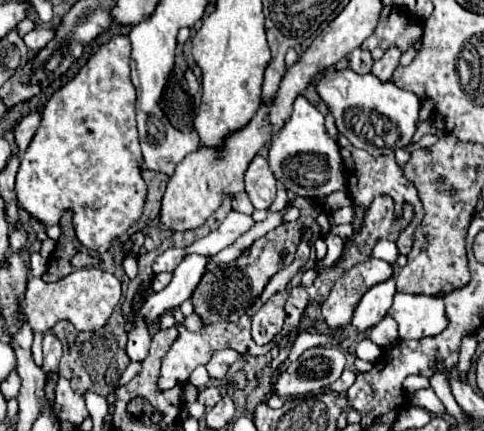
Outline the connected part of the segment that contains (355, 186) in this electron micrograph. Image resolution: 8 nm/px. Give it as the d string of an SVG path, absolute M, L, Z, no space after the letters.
M340 135L340 153L342 153L342 161L344 161L344 169L346 169L346 177L348 177L348 191L352 195L352 201L354 203L360 203L364 207L368 207L374 199L374 195L392 195L394 201L408 201L414 205L414 211L416 211L416 217L414 221L410 223L408 229L404 229L404 233L398 237L396 245L398 245L398 251L402 255L408 255L410 253L410 247L414 245L414 231L416 227L422 223L424 219L424 207L422 207L422 201L418 199L418 191L414 187L414 183L410 183L404 175L402 175L402 167L396 163L394 159L394 153L388 153L388 155L370 155L366 151L360 151L356 147L352 147L352 143Z

